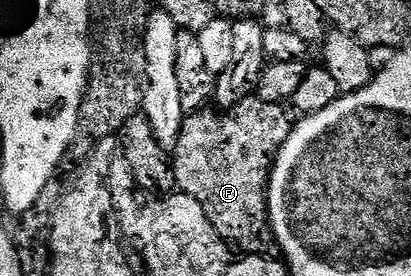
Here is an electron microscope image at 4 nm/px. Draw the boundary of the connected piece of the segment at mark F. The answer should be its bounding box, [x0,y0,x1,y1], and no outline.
[173,98,293,254]

